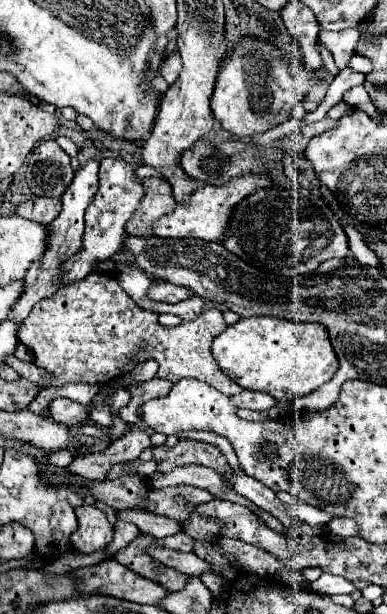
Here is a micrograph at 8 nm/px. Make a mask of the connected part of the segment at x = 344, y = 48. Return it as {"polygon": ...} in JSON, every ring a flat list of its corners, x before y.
{"polygon":[[349,28,349,30,341,30,341,32,321,30,317,42,319,42,319,48,327,48,333,54,339,68,345,68,349,58,353,56,359,36,361,36,361,32,357,28]]}

